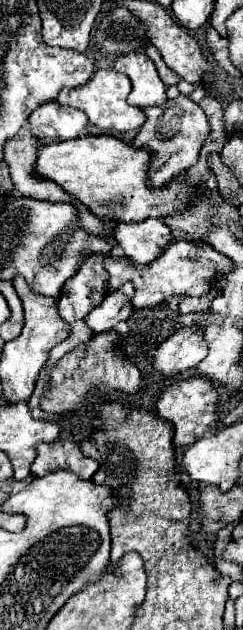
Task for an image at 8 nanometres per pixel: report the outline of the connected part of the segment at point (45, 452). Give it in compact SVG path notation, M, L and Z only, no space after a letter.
M56 440L52 444L40 444L36 450L36 460L32 464L34 476L46 476L58 468L72 470L76 476L90 480L94 472L98 470L98 462L92 458L86 458L78 444L70 440Z

